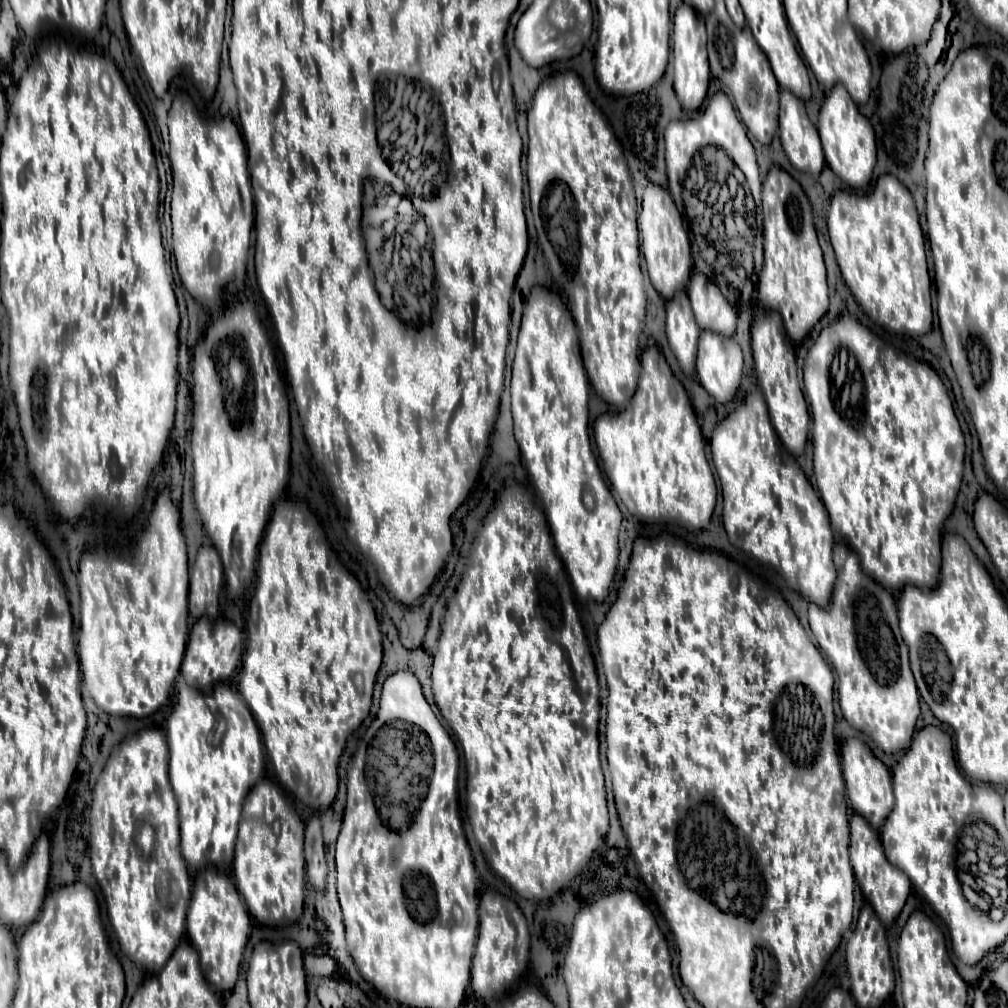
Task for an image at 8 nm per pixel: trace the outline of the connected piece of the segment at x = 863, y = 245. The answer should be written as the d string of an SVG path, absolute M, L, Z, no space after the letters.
M883 174L869 196L839 190L831 198L827 226L841 274L865 314L893 332L909 330L921 336L931 330L925 238L909 188L897 176Z

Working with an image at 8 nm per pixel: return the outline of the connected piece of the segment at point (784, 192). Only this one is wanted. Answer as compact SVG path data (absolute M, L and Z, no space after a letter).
M773 166L763 182L763 250L765 264L759 276L759 302L779 310L785 330L793 342L799 342L827 312L827 274L823 252L817 240L813 206L795 178L783 168Z

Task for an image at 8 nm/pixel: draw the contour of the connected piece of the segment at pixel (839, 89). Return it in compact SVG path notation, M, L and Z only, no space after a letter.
M835 84L831 94L825 98L817 122L817 130L821 136L823 152L827 166L849 186L863 188L869 184L873 166L875 166L875 132L869 120L859 112L855 102L851 100L849 92L845 92L843 84Z

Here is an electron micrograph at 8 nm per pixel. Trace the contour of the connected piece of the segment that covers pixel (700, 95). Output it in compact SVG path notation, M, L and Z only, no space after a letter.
M681 4L675 12L673 28L673 52L675 52L675 92L683 110L697 110L709 88L709 56L707 56L707 28L699 28L699 16L687 4Z

